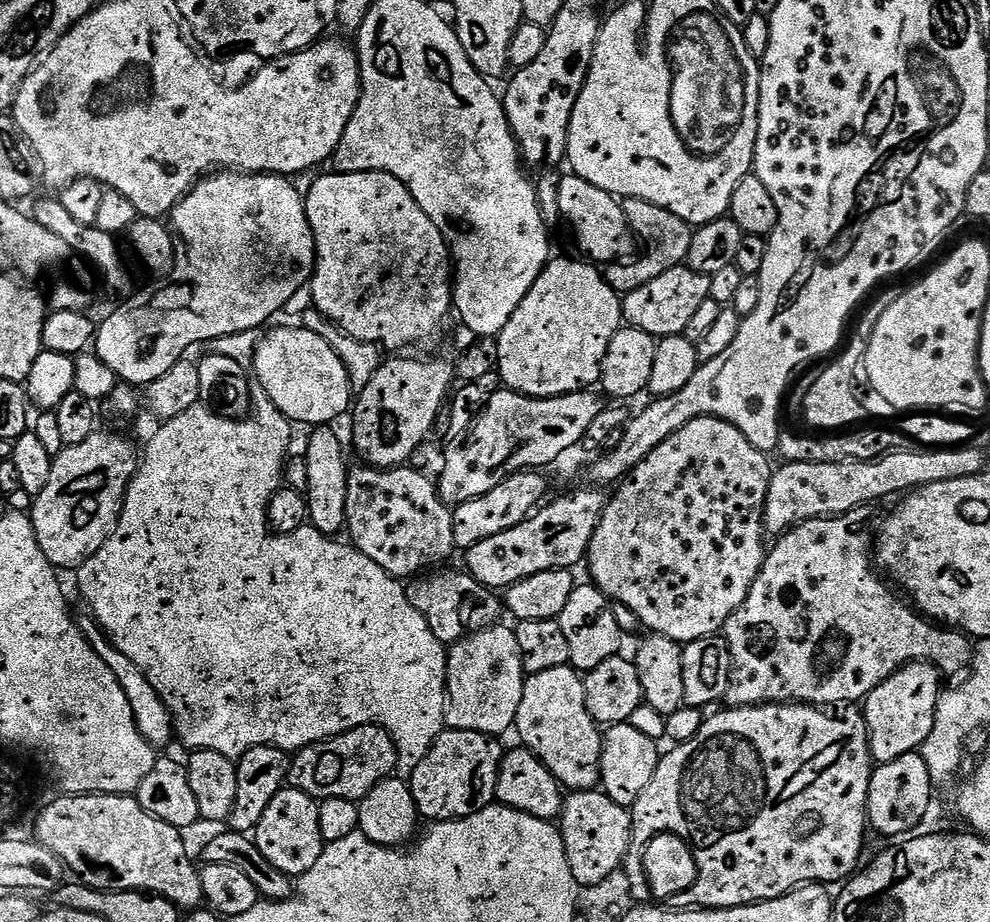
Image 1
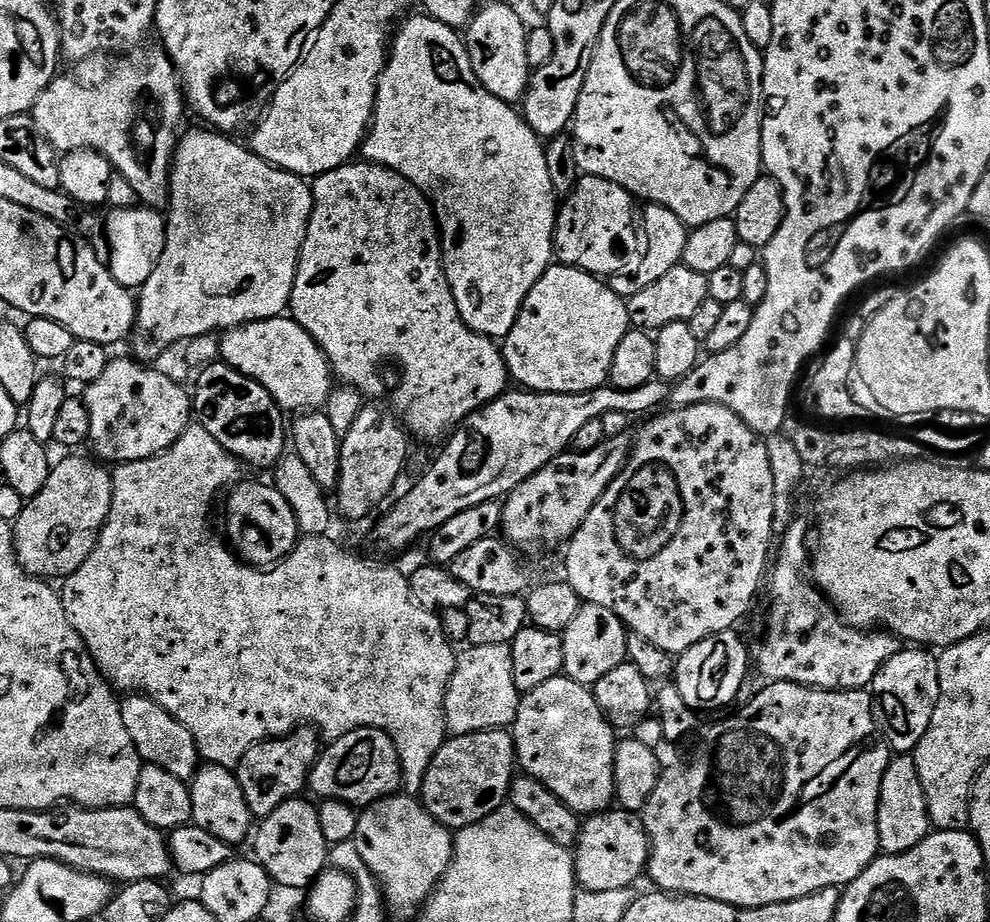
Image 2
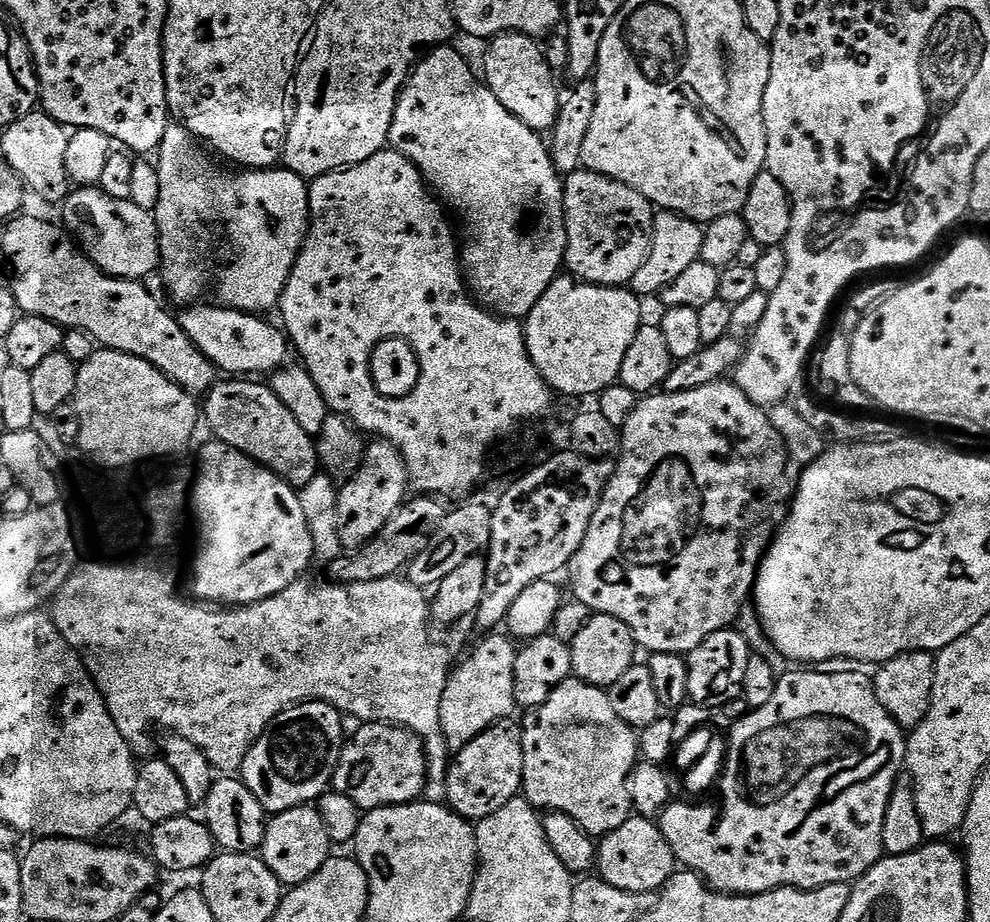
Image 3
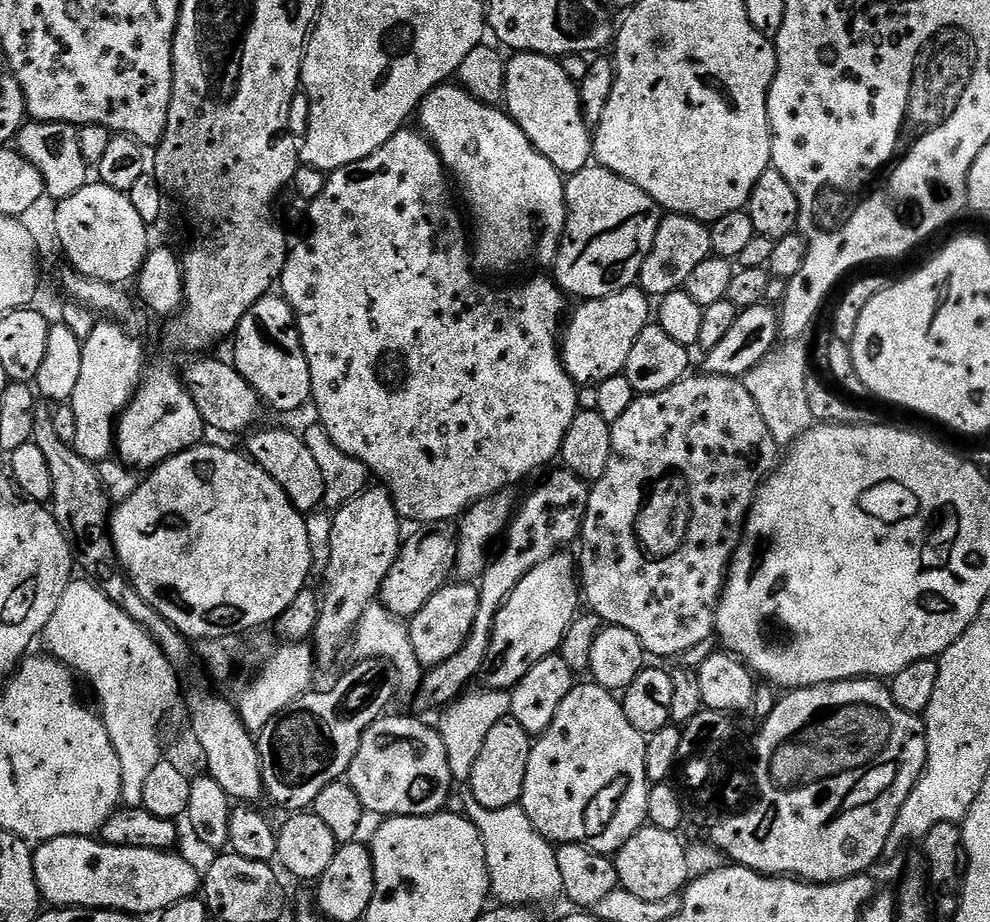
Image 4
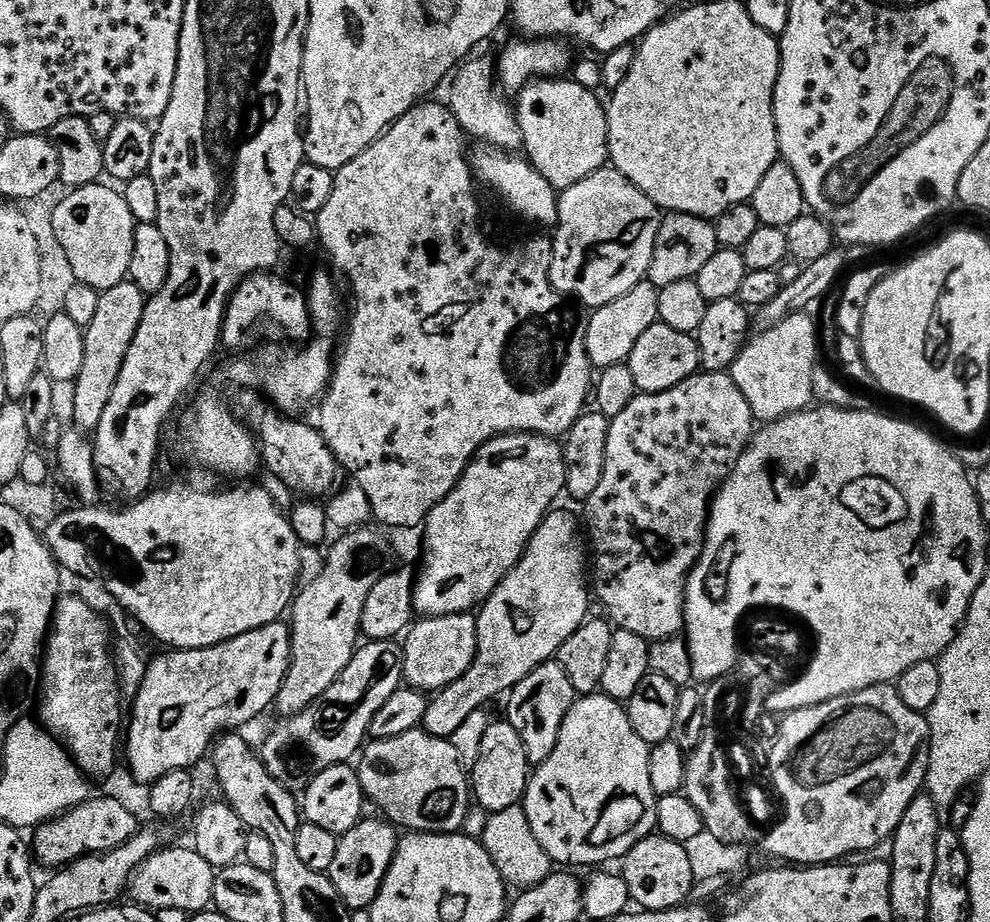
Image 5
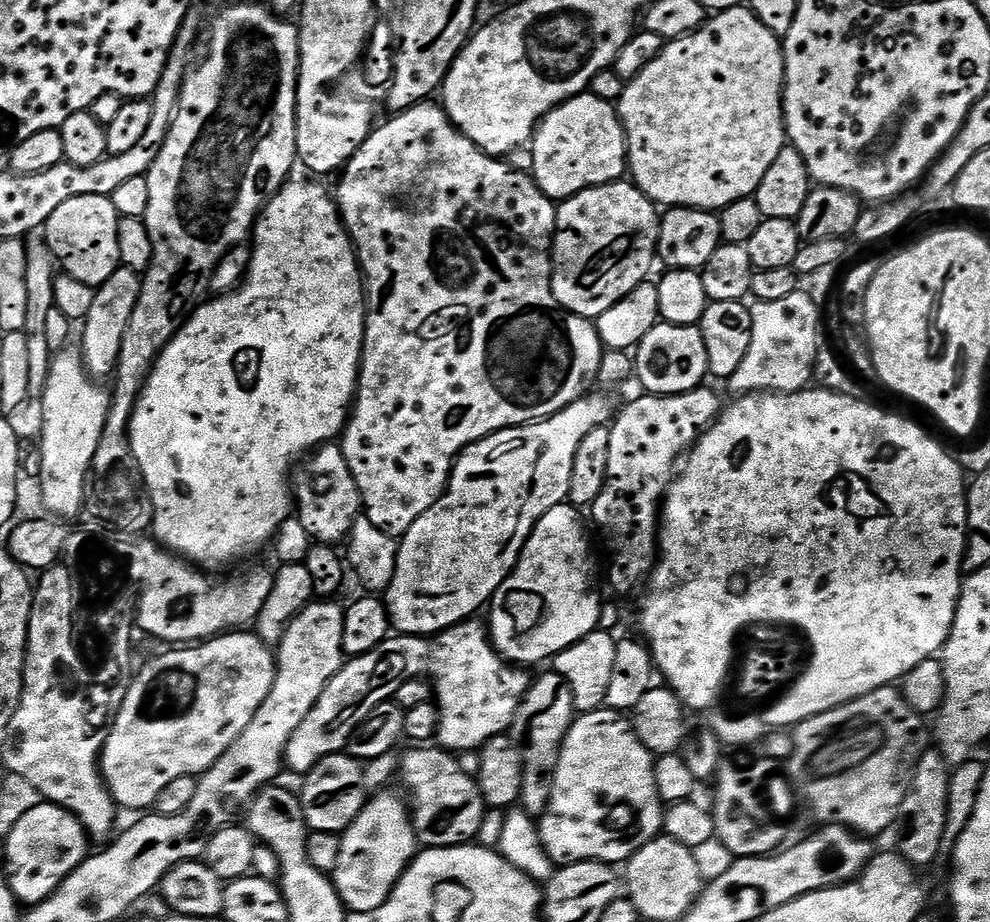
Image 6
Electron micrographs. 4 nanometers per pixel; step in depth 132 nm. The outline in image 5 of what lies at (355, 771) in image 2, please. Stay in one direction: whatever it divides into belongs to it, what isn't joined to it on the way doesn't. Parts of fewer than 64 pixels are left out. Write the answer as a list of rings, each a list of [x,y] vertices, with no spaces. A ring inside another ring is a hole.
[[[420,728],[398,738],[369,739],[359,753],[358,771],[365,797],[385,812],[393,825],[408,832],[459,833],[468,816],[470,776],[451,740],[434,738]]]

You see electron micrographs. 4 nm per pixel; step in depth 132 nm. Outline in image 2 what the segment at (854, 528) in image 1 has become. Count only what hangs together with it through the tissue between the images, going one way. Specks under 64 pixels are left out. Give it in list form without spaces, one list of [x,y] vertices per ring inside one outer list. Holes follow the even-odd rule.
[[[803,518],[792,521],[790,530],[779,541],[774,563],[770,568],[772,597],[768,600],[768,629],[760,644],[760,672],[768,682],[794,682],[807,688],[824,688],[827,692],[855,692],[864,690],[872,680],[898,654],[901,641],[891,632],[855,628],[841,613],[832,607],[827,596],[810,579],[810,544],[808,548],[808,524]]]

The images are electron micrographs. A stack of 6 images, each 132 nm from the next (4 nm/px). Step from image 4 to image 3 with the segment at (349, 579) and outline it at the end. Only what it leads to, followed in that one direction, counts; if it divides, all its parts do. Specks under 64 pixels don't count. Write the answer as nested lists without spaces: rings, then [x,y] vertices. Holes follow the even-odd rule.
[[[379,438],[373,439],[371,443],[369,448],[367,445],[363,449],[359,463],[343,481],[345,484],[341,483],[338,488],[338,538],[348,550],[361,548],[370,538],[374,538],[374,534],[386,526],[390,517],[400,511],[400,505],[410,492],[408,471],[399,449]]]

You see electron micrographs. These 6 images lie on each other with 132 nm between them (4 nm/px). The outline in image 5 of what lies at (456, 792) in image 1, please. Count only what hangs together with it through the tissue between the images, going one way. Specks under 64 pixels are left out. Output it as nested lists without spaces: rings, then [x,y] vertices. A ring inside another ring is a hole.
[[[506,718],[493,719],[486,734],[482,734],[482,751],[478,753],[478,762],[474,762],[470,770],[470,792],[475,803],[477,800],[488,814],[517,807],[524,799],[529,775],[526,746],[522,746],[518,730],[514,730],[514,726],[510,726]]]

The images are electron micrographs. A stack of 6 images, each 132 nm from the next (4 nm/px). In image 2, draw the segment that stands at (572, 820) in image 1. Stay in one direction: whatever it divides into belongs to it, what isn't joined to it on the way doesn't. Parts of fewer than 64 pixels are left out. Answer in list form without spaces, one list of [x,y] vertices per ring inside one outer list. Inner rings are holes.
[[[609,810],[597,812],[583,821],[580,838],[574,845],[574,859],[576,862],[576,883],[586,891],[622,890],[633,887],[636,879],[645,875],[648,867],[650,845],[648,832],[644,828],[644,821],[637,813],[623,810]]]

